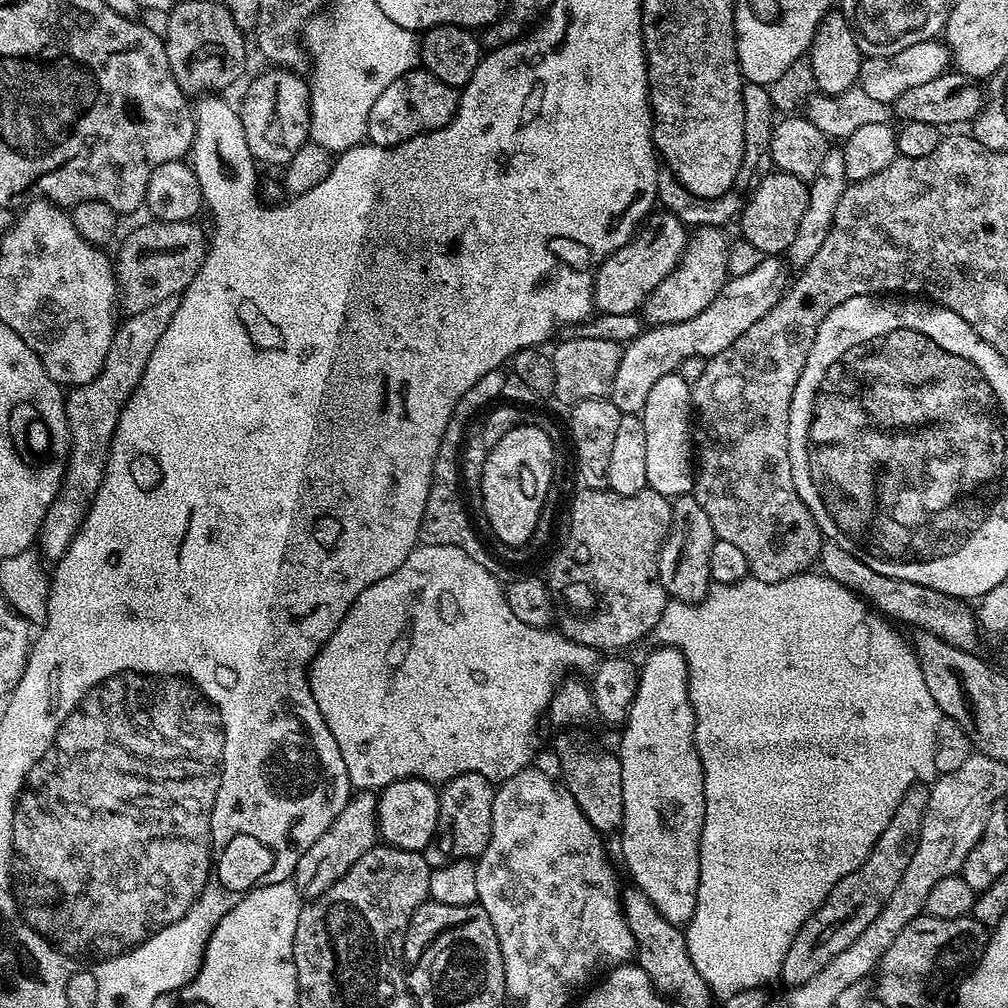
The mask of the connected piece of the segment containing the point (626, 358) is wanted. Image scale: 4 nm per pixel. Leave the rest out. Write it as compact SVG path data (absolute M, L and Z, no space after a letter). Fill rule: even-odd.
M764 256L758 262L758 266L754 266L754 270L741 276L729 278L714 298L714 302L710 302L710 306L706 306L706 310L702 310L702 314L694 314L694 318L686 318L686 322L657 324L630 341L621 351L618 374L614 374L610 393L612 404L618 406L618 410L622 414L643 413L646 406L646 394L650 394L650 390L654 390L654 382L658 382L658 378L673 375L679 369L680 364L686 362L686 358L695 356L711 358L722 354L722 350L726 350L726 346L730 346L730 342L736 341L739 336L746 334L746 330L750 330L750 326L754 326L754 322L758 322L758 318L766 318L768 311L784 295L786 291L784 268L786 269L786 264L780 256Z

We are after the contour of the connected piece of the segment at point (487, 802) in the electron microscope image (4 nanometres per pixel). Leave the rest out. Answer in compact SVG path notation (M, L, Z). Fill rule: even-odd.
M477 772L458 774L444 781L439 789L438 826L434 843L423 849L431 868L441 868L451 860L475 861L486 850L490 842L492 815L494 814L494 794L496 788L493 781L487 780Z

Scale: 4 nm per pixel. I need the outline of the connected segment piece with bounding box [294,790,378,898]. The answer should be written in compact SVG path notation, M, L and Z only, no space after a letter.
M372 790L357 791L349 799L342 814L338 814L338 818L334 818L334 822L330 822L326 834L322 834L322 838L318 838L318 842L314 842L314 846L310 846L310 850L306 850L300 855L300 861L294 873L296 889L304 898L321 896L327 888L334 886L334 882L338 882L342 878L342 874L346 874L346 870L350 870L350 866L354 866L354 862L358 862L358 858L362 854L377 847L377 844L377 793Z

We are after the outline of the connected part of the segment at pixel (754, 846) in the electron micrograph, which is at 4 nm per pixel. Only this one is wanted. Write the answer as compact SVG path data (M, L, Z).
M812 575L792 576L782 582L749 578L737 584L713 584L699 604L669 599L662 610L662 618L658 618L656 623L655 643L679 648L688 663L688 697L696 715L696 749L704 771L706 814L700 835L698 902L686 925L686 935L688 953L694 966L708 983L713 997L721 1001L742 990L767 985L767 980L775 981L779 977L786 950L790 950L790 942L794 942L800 927L820 909L822 902L826 902L828 892L834 890L838 881L866 862L870 850L874 850L878 838L882 838L882 830L890 826L898 802L902 802L906 790L913 786L912 764L920 764L923 760L925 763L929 759L929 749L912 744L912 740L921 740L928 745L934 740L938 709L930 698L930 690L926 690L911 643L905 637L903 640L883 615L869 610L865 601L847 588L829 576Z

